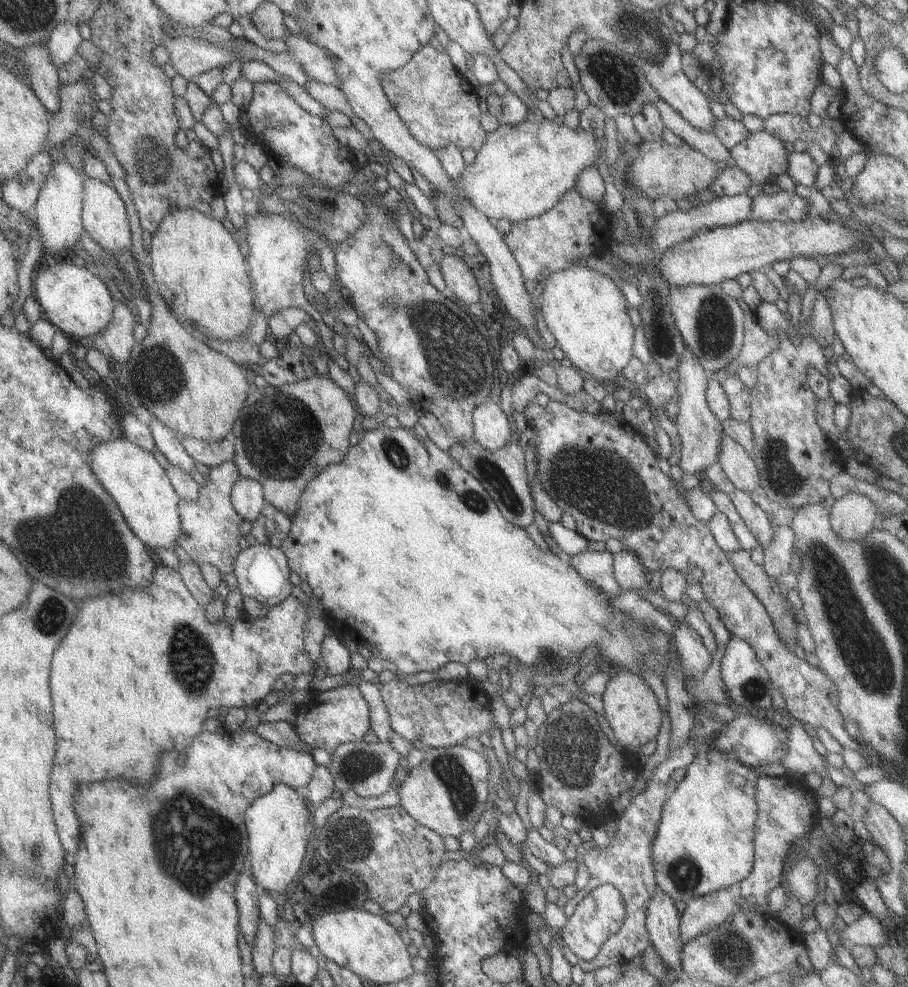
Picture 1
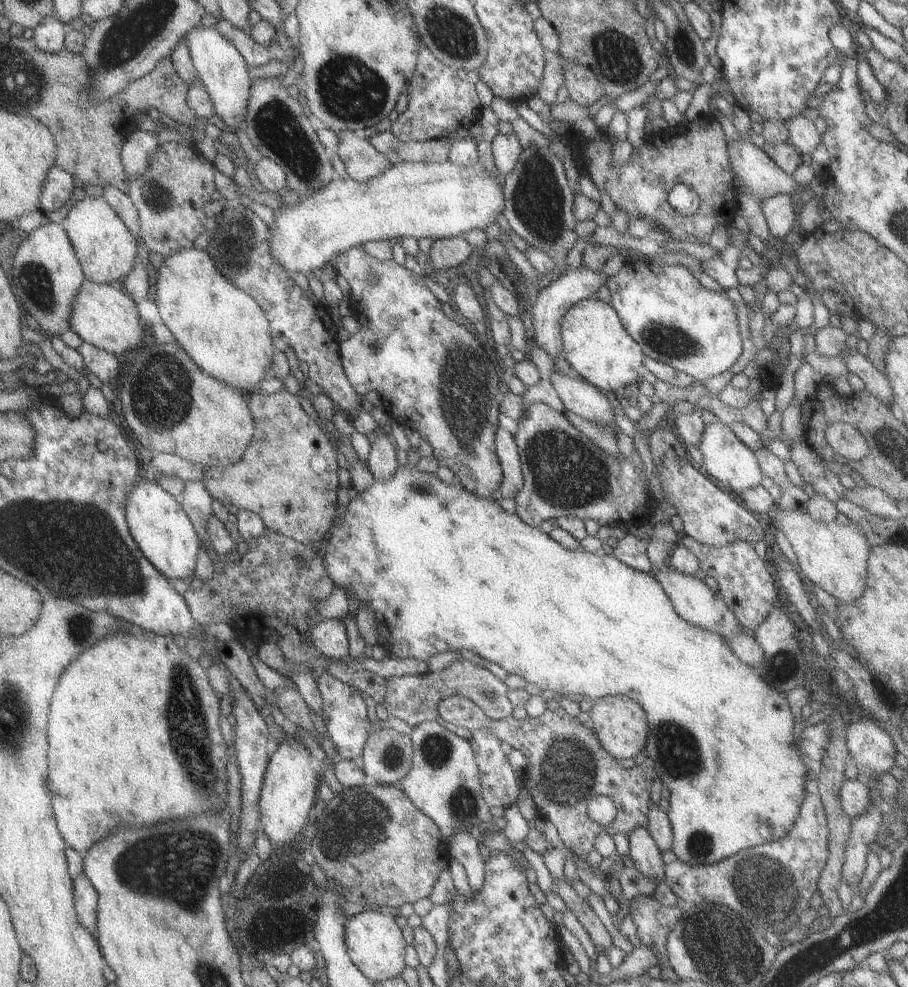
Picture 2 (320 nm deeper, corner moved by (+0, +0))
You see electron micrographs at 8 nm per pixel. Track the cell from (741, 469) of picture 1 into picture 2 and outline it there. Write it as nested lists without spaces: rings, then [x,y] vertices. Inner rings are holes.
[[[776,501],[765,510],[763,516],[773,531],[783,534],[789,543],[797,572],[812,586],[818,586],[835,598],[837,602],[853,602],[865,590],[866,562],[870,547],[865,542],[865,534],[853,522],[838,524],[835,520],[825,523],[812,520],[806,512],[785,510]]]

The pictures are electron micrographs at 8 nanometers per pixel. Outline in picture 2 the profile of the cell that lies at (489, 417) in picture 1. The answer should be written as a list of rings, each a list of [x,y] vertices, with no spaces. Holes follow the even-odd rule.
[[[498,426],[494,435],[494,452],[502,472],[501,483],[496,497],[498,499],[514,498],[522,486],[521,464],[513,434]]]

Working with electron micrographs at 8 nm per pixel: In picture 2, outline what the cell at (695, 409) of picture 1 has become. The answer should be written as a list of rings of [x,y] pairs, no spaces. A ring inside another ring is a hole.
[[[719,420],[703,426],[701,438],[699,438],[696,446],[702,455],[701,463],[699,463],[701,472],[707,477],[711,476],[719,484],[727,486],[731,493],[743,492],[747,488],[758,486],[763,478],[759,472],[753,451],[737,440],[729,426],[719,422]]]

